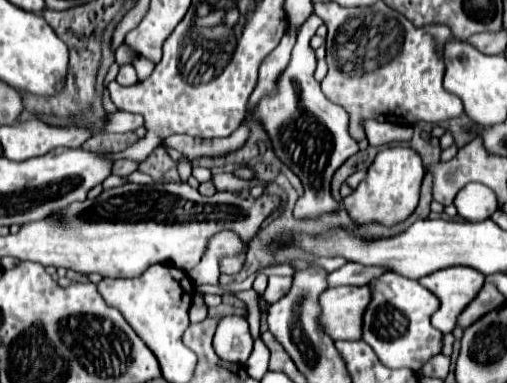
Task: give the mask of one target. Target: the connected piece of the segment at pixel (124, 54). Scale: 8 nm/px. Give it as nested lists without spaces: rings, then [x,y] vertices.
[[[124,42],[116,50],[115,61],[119,65],[125,65],[132,63],[133,59],[136,57],[136,53]]]

